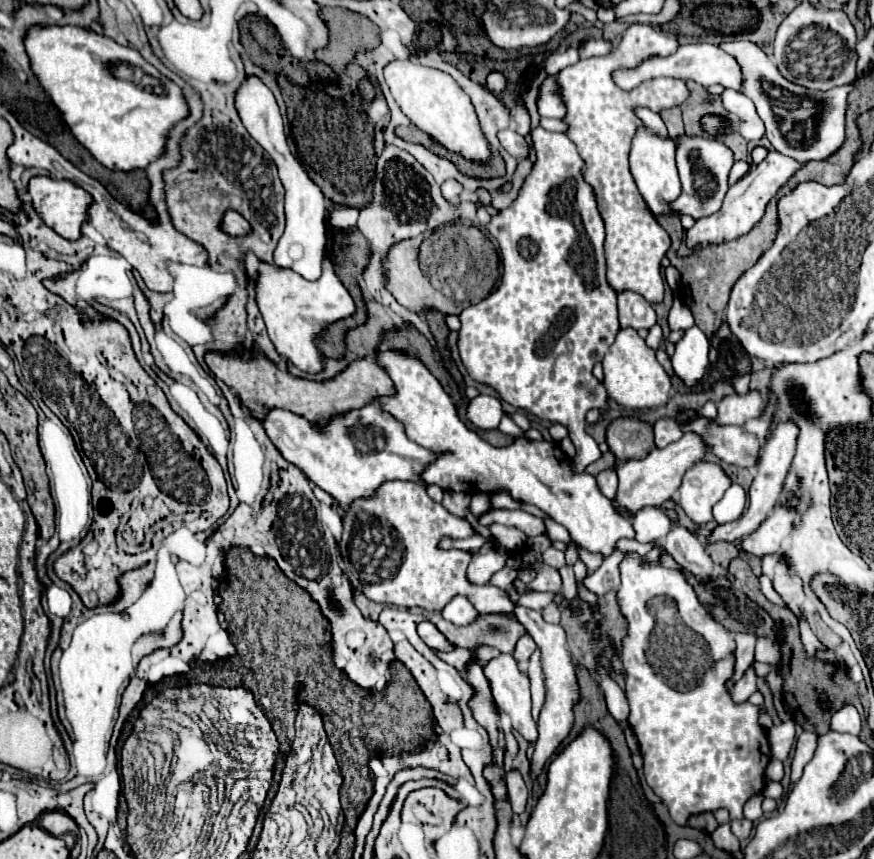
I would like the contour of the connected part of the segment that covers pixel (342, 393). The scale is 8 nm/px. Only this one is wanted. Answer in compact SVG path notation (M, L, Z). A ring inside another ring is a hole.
M208 353L206 363L218 379L222 379L228 387L232 387L238 393L242 405L248 407L250 413L260 421L270 409L288 409L304 417L312 425L324 427L336 415L346 415L352 409L372 405L378 397L390 397L396 393L396 387L388 373L372 357L354 361L342 375L324 383L296 379L294 375L276 369L274 363L266 357L234 357Z

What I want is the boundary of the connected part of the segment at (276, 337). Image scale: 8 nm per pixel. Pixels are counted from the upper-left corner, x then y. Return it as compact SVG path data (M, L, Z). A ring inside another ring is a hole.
M328 257L326 269L318 281L306 281L288 269L260 263L260 281L254 287L254 295L276 351L300 371L310 375L316 375L324 369L324 355L318 347L318 341L326 333L328 325L348 319L356 313L356 303L336 275L334 263Z

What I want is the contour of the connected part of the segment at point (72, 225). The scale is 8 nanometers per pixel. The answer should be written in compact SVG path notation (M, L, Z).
M34 177L30 181L28 193L32 197L32 205L34 205L36 213L44 219L44 223L48 227L52 227L58 235L62 235L64 239L70 239L70 241L76 241L82 237L82 225L88 221L88 209L94 203L94 199L88 191L84 191L82 187L78 187L70 181L58 181L52 177Z

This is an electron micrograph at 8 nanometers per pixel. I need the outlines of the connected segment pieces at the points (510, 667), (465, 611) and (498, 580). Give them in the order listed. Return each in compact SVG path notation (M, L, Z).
M500 655L484 669L490 681L496 705L510 715L514 731L518 731L528 743L536 743L538 727L532 719L530 681L526 673L518 669L514 655Z
M454 595L452 601L442 609L442 617L454 625L472 625L480 613L466 595Z
M502 569L502 573L496 573L492 579L490 579L490 585L496 585L496 587L502 587L512 599L518 599L520 595L512 589L512 581L516 577L516 571L514 569Z

